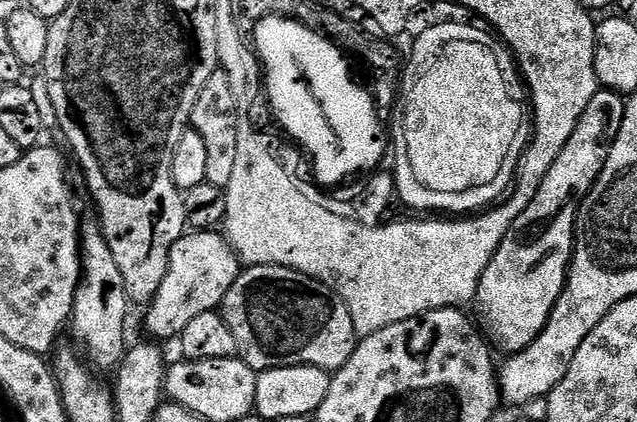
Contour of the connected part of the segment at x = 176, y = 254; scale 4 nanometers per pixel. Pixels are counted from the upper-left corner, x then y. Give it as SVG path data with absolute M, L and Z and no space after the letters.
M187 232L172 247L168 275L164 275L160 291L156 291L154 300L145 310L146 329L151 333L150 337L159 342L169 337L181 338L184 327L188 327L196 315L213 313L221 306L224 295L228 295L228 287L236 283L239 272L240 258L221 232Z

